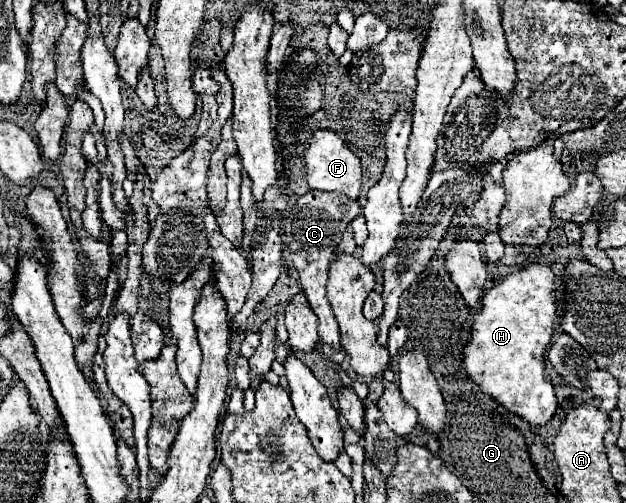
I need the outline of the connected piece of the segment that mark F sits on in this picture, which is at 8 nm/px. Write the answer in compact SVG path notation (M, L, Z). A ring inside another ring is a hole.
M316 129L306 139L304 155L302 155L302 165L304 165L306 181L308 181L310 189L316 189L316 191L340 191L340 193L348 195L350 199L358 199L360 197L360 189L362 189L362 167L360 167L360 159L336 135L336 131Z

